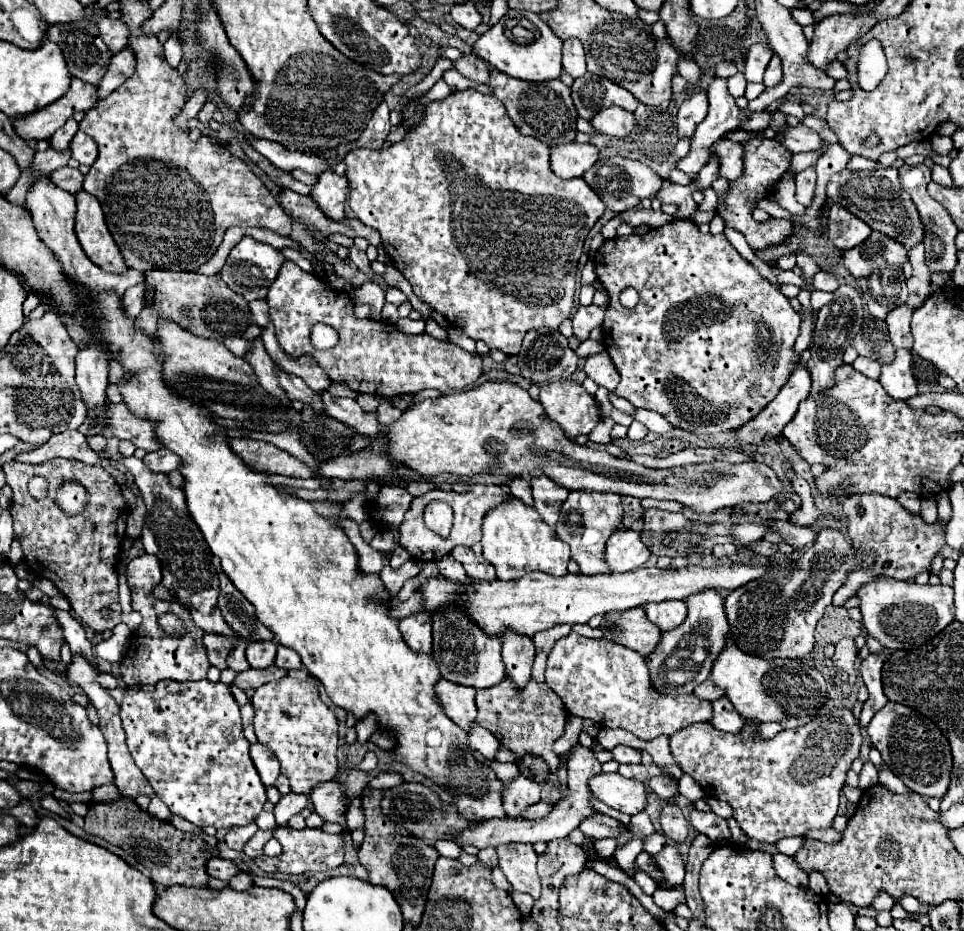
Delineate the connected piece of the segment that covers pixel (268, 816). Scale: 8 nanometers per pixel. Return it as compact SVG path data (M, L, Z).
M261 811L261 813L255 817L255 825L257 825L259 829L273 829L273 827L277 827L275 817L273 817L271 811Z

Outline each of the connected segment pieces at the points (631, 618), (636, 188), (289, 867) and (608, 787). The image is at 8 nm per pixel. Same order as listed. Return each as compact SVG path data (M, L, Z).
M633 607L619 615L605 615L601 631L605 639L625 645L643 657L651 655L661 639L661 629L647 619L643 607Z
M601 157L601 161L597 161L597 165L593 165L593 169L589 169L589 173L583 175L583 179L601 197L601 201L615 213L633 209L637 203L641 203L641 199L653 197L663 187L663 179L655 171L651 171L647 165L639 161L623 157L613 157L613 159Z
M277 827L275 829L275 839L279 839L279 843L283 845L281 855L277 857L257 857L255 865L265 871L265 873L293 873L293 875L301 875L305 871L329 871L335 869L343 863L343 835L327 835L321 829L289 829L289 827Z
M601 773L589 781L591 793L605 805L637 815L647 807L647 787L635 779L627 779L619 773Z

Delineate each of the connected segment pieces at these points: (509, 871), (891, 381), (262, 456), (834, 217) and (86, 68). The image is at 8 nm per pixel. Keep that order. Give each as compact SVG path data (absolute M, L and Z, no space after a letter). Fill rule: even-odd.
M509 843L497 847L499 867L507 877L507 881L511 883L511 887L519 887L519 891L527 891L534 900L539 899L542 889L540 878L535 871L537 853L541 855L545 847L547 843L535 843L533 847L521 843Z
M899 349L895 359L881 367L881 385L895 401L907 401L917 395L917 381L913 377L912 353L907 349Z
M229 439L229 447L245 461L253 471L261 473L277 473L277 475L287 475L287 477L297 477L297 479L309 479L315 477L315 471L289 455L287 451L265 443L265 441L253 441L253 439Z
M841 205L829 207L829 225L827 225L827 239L839 249L847 251L859 243L863 243L871 235L867 223L861 223L853 213L843 209Z
M81 19L81 21L51 25L49 31L47 31L47 39L53 41L53 43L57 43L61 47L71 77L77 77L77 79L81 79L85 83L91 83L91 85L97 85L97 81L101 81L101 77L105 75L107 65L109 65L109 61L111 61L113 55L107 49L107 45L101 41L99 29L97 29L95 21Z

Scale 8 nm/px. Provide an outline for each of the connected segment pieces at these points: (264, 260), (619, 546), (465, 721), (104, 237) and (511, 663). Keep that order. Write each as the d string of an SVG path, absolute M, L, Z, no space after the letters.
M243 237L241 243L231 249L231 253L229 253L227 261L225 261L225 267L221 271L221 279L235 293L239 293L241 297L245 297L247 301L265 299L267 297L267 289L277 279L277 273L279 273L283 261L285 261L285 257L277 249L273 249L271 245L261 243L261 241L255 241L253 237Z
M615 531L605 549L605 559L615 573L625 573L643 567L651 557L649 547L637 531Z
M441 679L435 687L435 693L447 717L451 717L461 729L469 731L477 717L473 687L463 687L463 685Z
M79 191L75 197L77 197L75 233L85 255L95 265L109 273L125 273L129 267L125 265L125 259L121 257L121 251L117 249L107 229L99 201L85 191Z
M507 631L503 637L503 663L507 669L507 677L515 685L515 689L525 689L531 679L531 665L535 659L535 645L529 637L517 637L517 633Z

